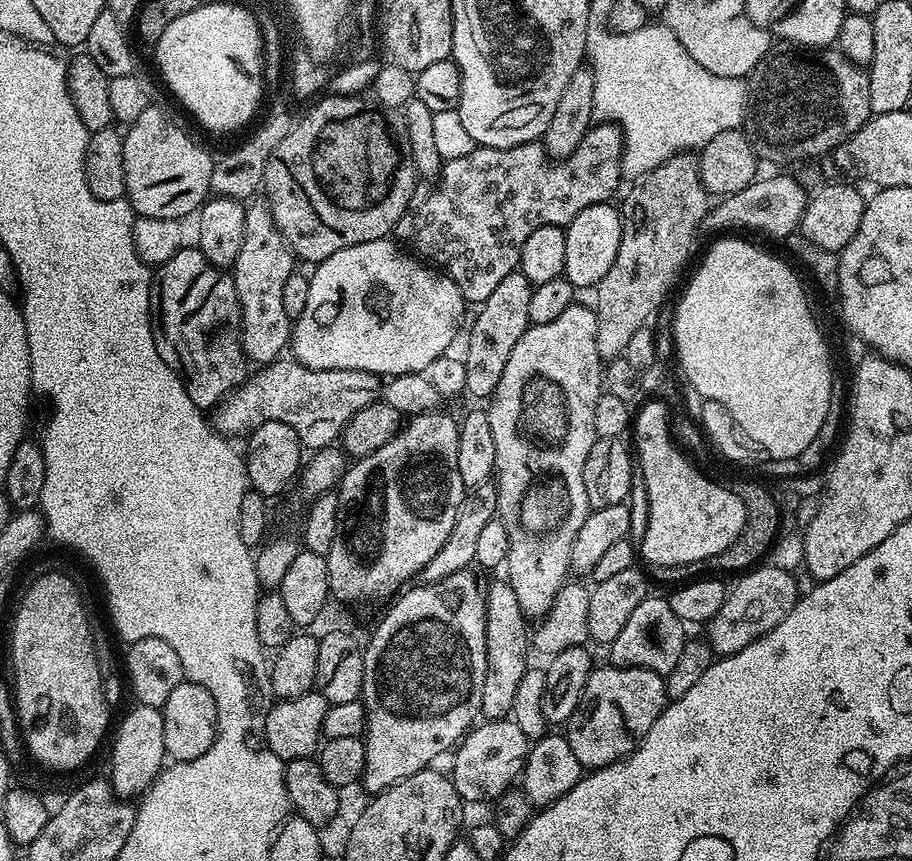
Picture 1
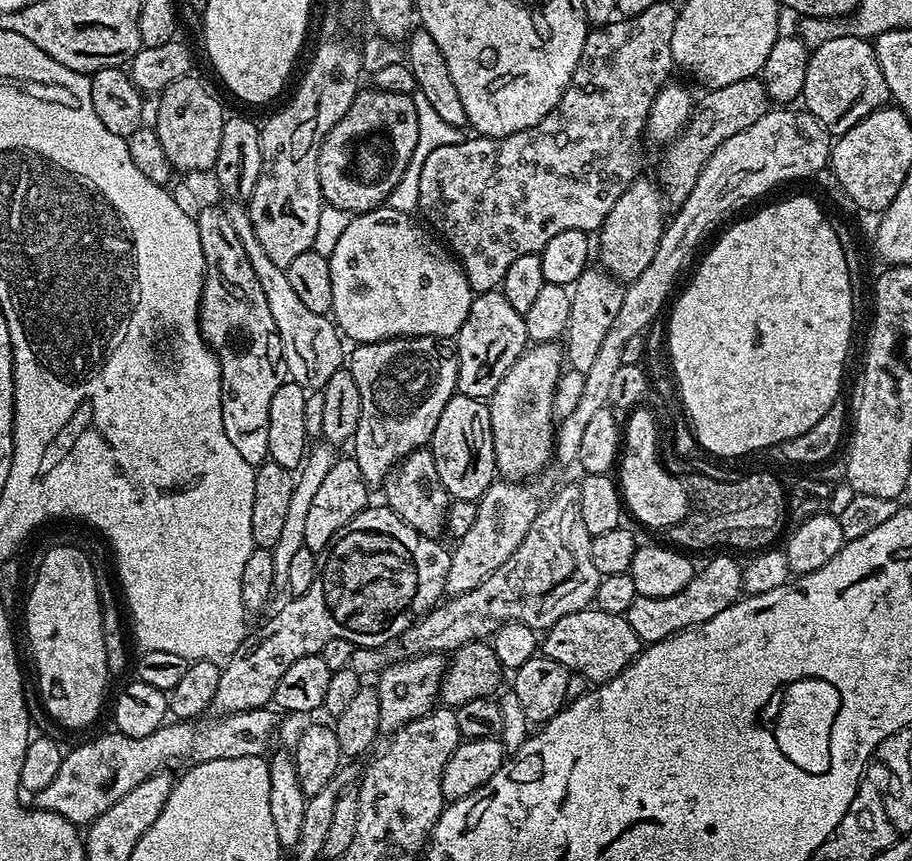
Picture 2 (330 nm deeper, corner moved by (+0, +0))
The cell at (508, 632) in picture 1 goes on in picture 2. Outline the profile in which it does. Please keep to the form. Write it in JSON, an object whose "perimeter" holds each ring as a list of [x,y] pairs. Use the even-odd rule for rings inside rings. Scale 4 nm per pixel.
{"perimeter":[[[427,447],[410,453],[395,464],[384,480],[382,491],[383,503],[394,514],[398,514],[402,522],[414,526],[418,534],[432,540],[440,540],[445,535],[450,497],[446,486],[442,486],[442,478],[438,478],[438,466],[434,466],[434,458]]]}

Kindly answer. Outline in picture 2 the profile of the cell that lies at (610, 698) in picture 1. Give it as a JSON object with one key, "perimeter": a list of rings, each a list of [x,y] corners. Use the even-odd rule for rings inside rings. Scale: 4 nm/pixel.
{"perimeter":[[[589,606],[574,614],[566,614],[566,618],[558,618],[554,626],[546,629],[542,636],[543,655],[554,662],[562,662],[569,672],[582,674],[593,685],[605,684],[613,680],[642,650],[642,641],[630,622],[618,614],[606,614],[606,610]]]}

